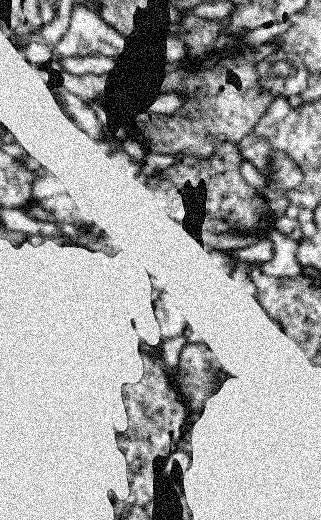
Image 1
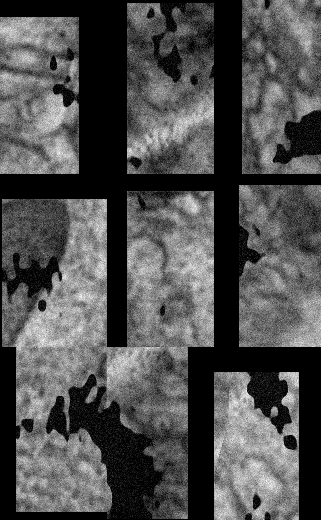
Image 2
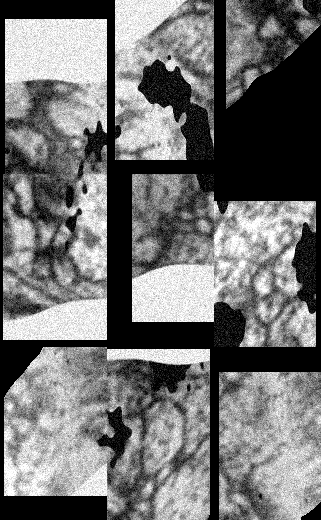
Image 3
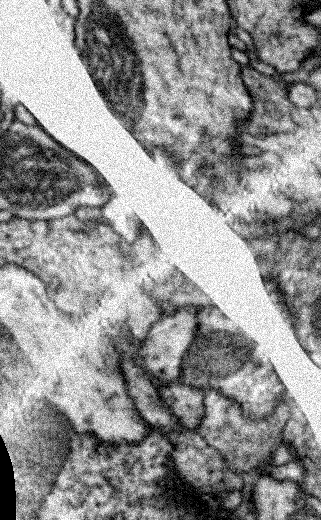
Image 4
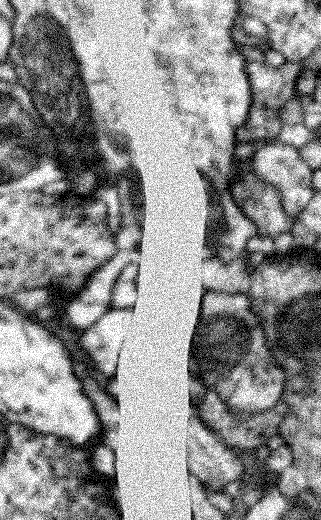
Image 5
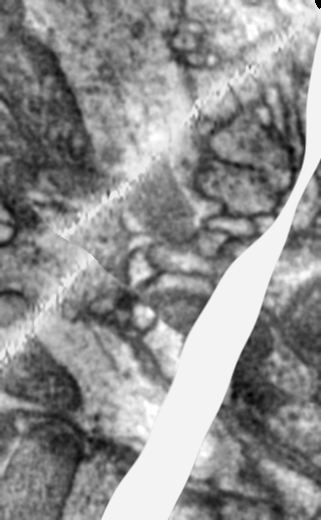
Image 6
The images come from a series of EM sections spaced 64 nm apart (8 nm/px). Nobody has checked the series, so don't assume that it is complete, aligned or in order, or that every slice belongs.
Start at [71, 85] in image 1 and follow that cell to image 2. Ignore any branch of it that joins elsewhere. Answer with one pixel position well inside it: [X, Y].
[316, 263]

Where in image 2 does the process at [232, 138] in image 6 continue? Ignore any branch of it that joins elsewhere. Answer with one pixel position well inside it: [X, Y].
[257, 486]

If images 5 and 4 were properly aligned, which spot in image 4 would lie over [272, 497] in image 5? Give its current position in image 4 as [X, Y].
[276, 514]

